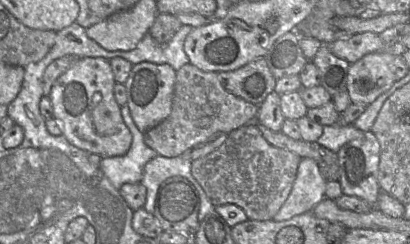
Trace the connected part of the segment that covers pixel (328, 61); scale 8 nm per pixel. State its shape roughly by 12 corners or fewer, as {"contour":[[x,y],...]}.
{"contour":[[323,44],[311,61],[331,96],[347,91],[351,64]]}

